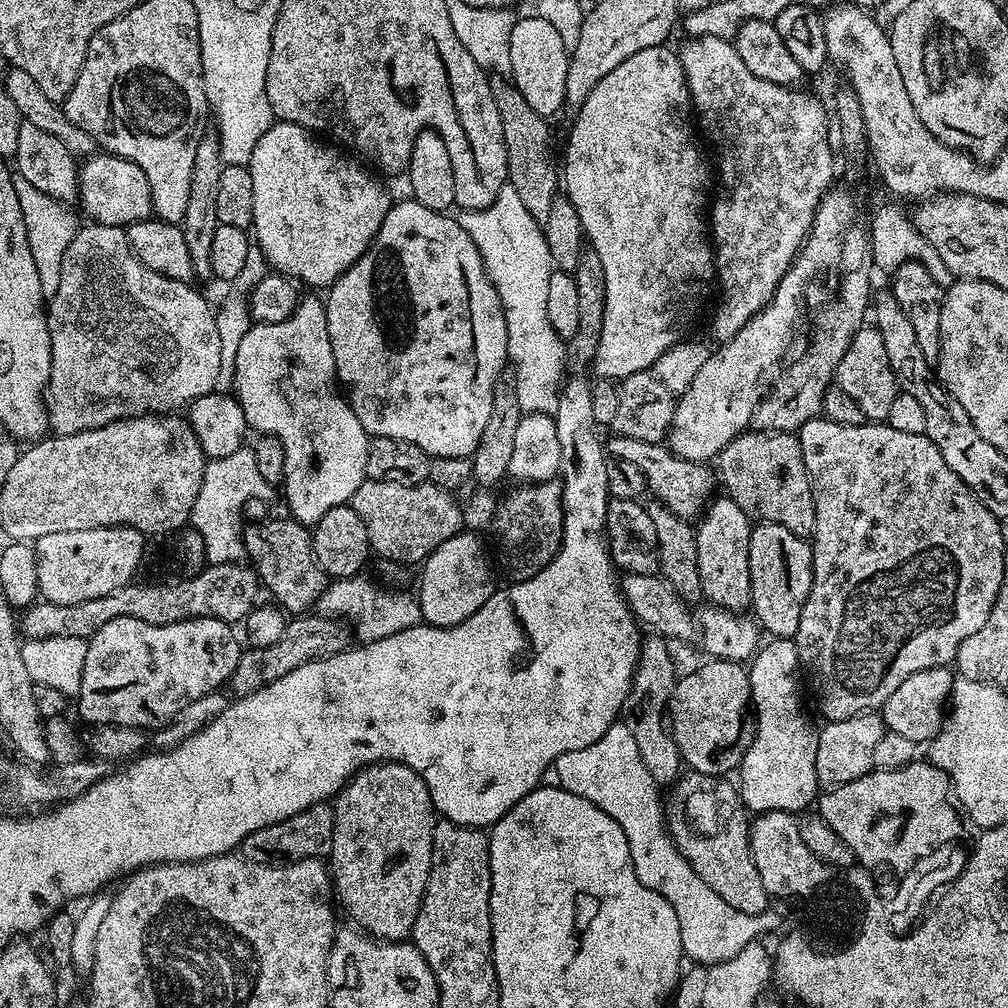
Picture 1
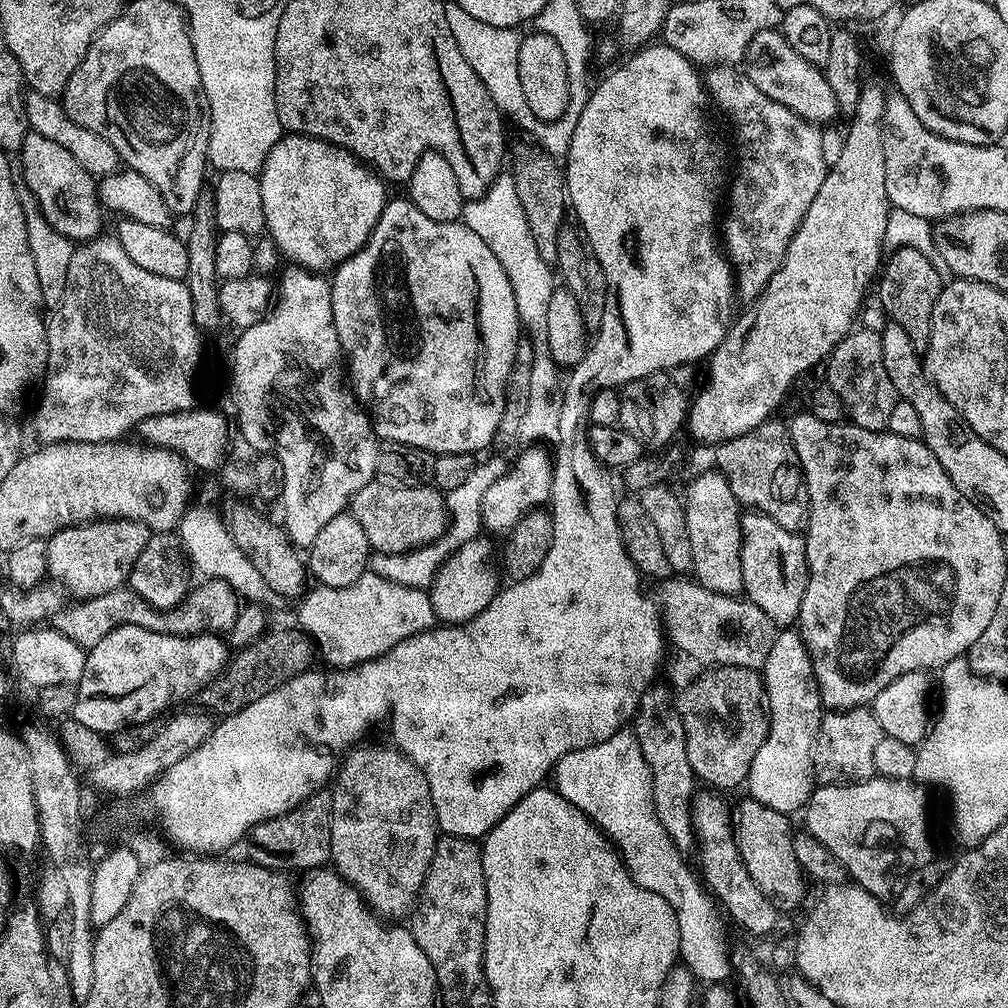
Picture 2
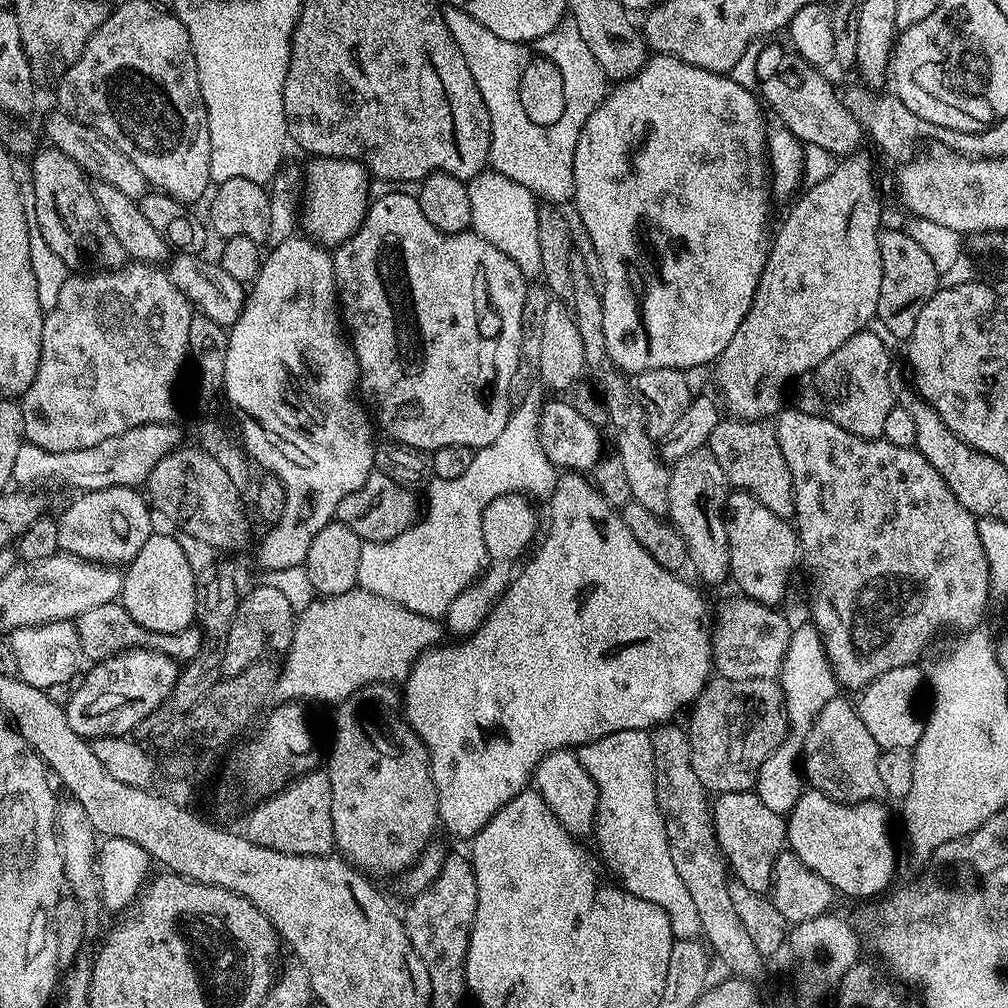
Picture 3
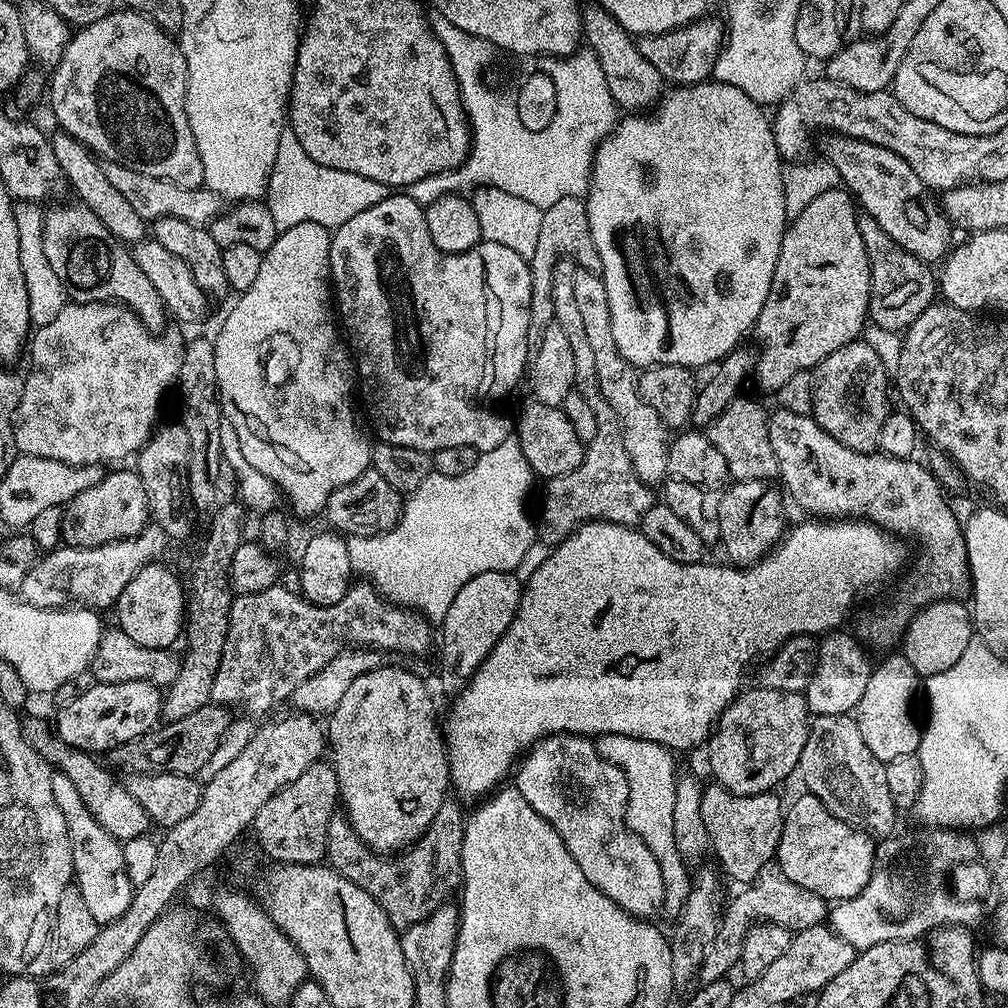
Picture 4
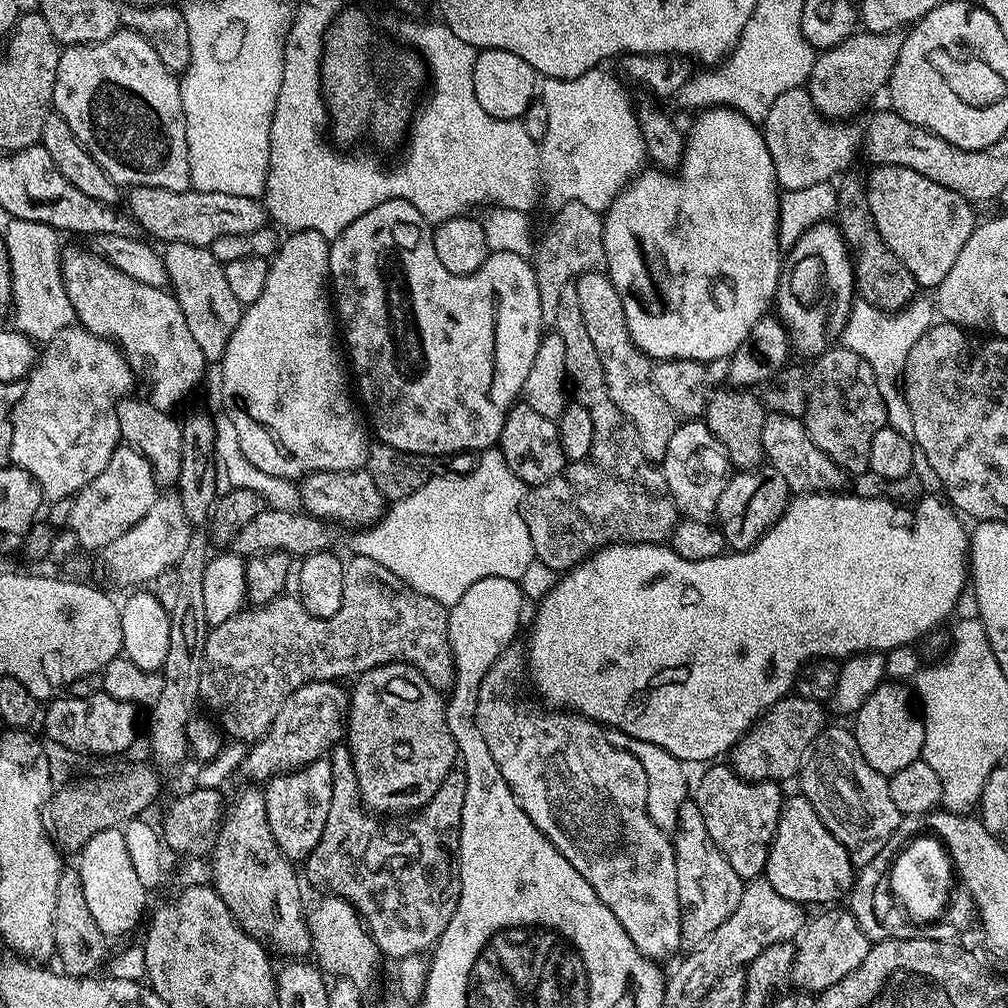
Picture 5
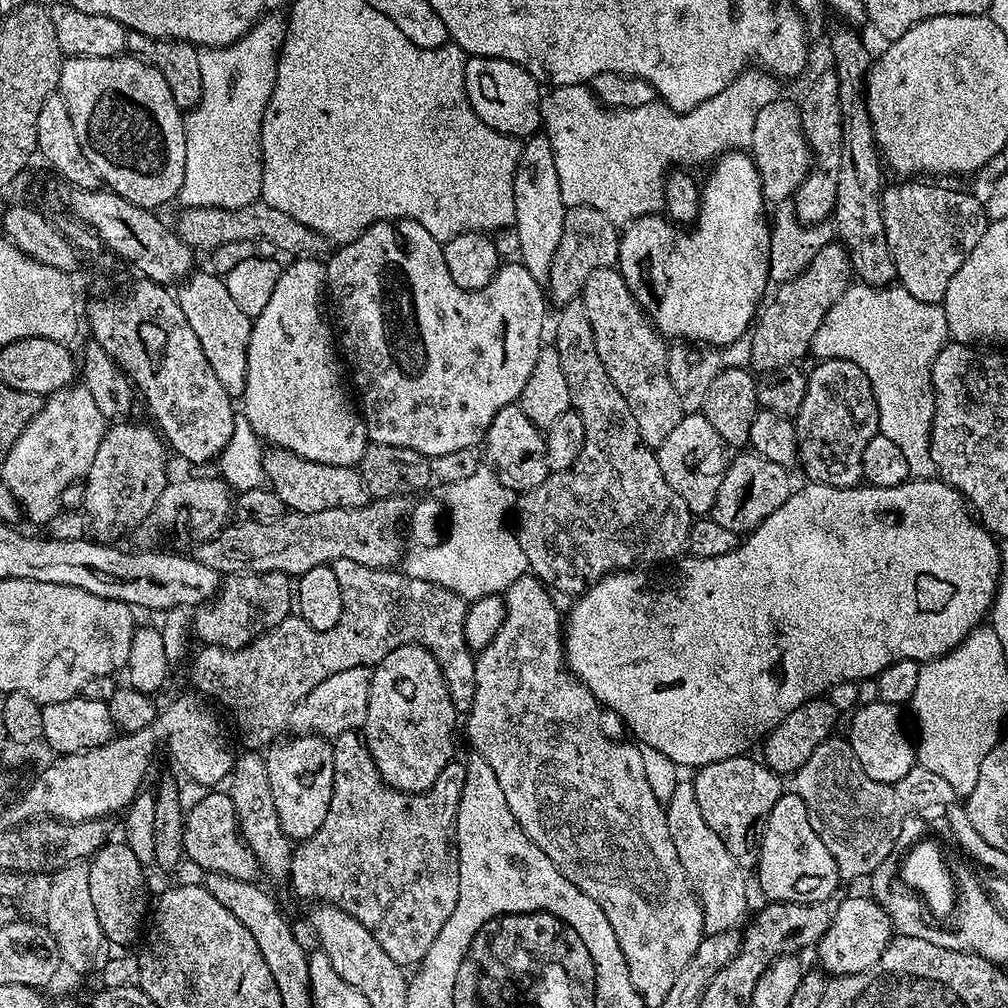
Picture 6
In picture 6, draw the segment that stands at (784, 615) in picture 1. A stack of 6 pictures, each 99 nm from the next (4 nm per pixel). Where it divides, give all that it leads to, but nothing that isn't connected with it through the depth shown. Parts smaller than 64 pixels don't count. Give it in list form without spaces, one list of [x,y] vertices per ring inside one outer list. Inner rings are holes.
[[[744,454],[733,455],[728,469],[724,471],[722,486],[718,486],[710,516],[718,522],[718,526],[726,526],[726,530],[747,534],[766,522],[766,518],[770,518],[770,514],[774,514],[774,510],[786,502],[786,498],[794,491],[794,483],[788,477],[789,469],[778,462],[770,462],[770,458],[755,454],[740,455]]]

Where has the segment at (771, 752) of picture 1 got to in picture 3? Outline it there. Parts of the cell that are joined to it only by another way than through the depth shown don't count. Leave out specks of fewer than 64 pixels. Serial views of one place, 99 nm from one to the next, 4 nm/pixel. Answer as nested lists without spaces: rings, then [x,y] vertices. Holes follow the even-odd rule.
[[[805,622],[801,628],[793,627],[790,646],[786,650],[778,679],[784,695],[784,712],[788,716],[788,737],[780,743],[774,754],[770,754],[770,758],[766,758],[754,791],[762,802],[766,802],[766,806],[770,806],[770,810],[787,814],[806,788],[801,764],[804,739],[810,734],[818,714],[822,714],[822,706],[826,706],[828,700],[838,694],[836,675],[832,673],[820,631],[815,624]]]

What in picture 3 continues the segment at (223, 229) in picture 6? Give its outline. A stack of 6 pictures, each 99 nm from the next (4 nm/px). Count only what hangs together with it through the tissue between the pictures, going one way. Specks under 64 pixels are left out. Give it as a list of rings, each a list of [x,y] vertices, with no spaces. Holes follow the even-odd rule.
[[[53,110],[44,120],[44,132],[48,135],[47,143],[53,148],[62,150],[62,154],[66,154],[66,158],[74,158],[74,162],[83,170],[85,176],[93,181],[106,182],[106,186],[114,186],[114,190],[122,190],[122,194],[126,194],[135,201],[139,201],[140,197],[149,191],[150,185],[142,174],[142,170],[138,170],[138,166],[134,166],[134,162],[130,162],[130,158],[126,158],[126,154],[122,154],[122,150],[118,150],[110,142],[106,142],[106,138],[102,138],[102,134],[98,134],[90,126],[78,122],[70,114]]]

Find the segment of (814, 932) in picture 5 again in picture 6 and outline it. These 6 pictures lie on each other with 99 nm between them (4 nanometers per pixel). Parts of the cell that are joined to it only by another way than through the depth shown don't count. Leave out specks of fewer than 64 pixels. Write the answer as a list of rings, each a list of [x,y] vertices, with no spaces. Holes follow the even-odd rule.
[[[871,895],[848,896],[839,905],[835,905],[832,914],[832,924],[822,934],[819,944],[815,945],[814,952],[820,955],[819,967],[829,977],[849,976],[858,974],[862,970],[870,970],[878,958],[886,950],[894,935],[892,919],[882,910],[878,901]]]

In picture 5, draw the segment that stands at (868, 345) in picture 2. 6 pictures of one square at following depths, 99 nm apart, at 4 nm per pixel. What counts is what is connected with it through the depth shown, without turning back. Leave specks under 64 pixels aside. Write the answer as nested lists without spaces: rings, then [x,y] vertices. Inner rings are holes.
[[[833,346],[815,357],[808,377],[808,405],[803,414],[808,437],[845,473],[860,476],[869,471],[870,442],[886,427],[888,415],[876,385],[874,370],[862,354],[843,346]]]

